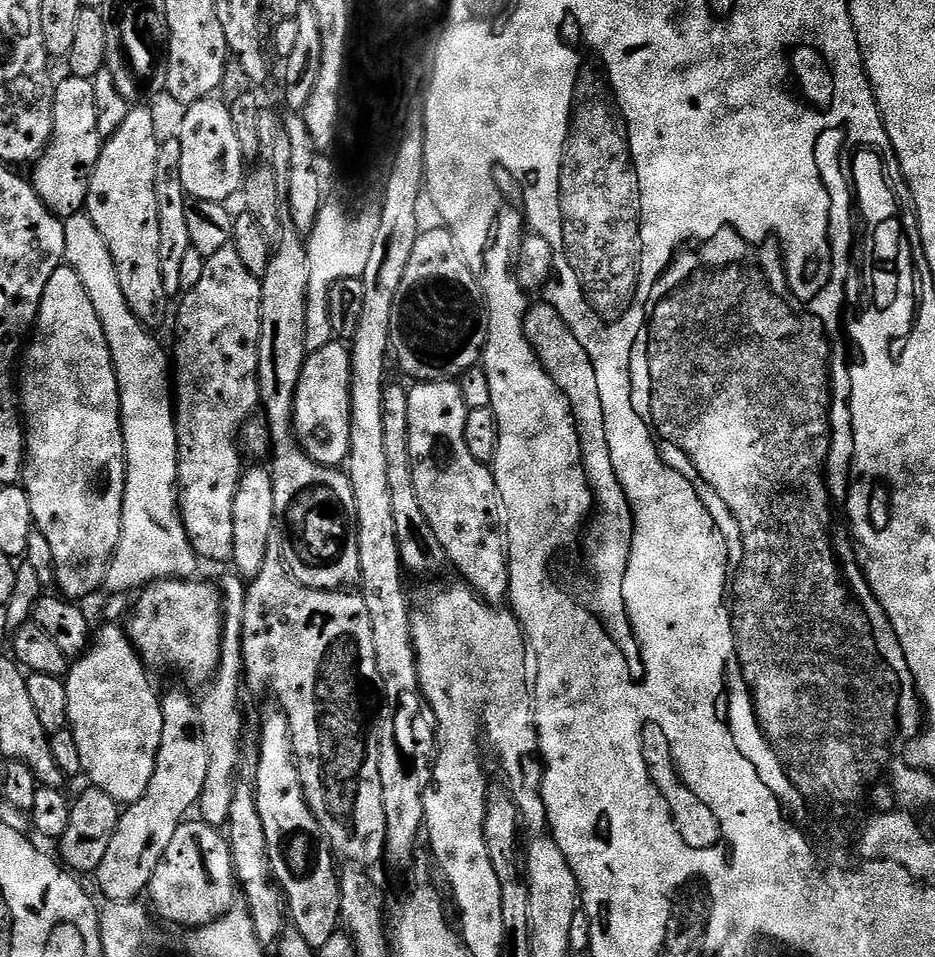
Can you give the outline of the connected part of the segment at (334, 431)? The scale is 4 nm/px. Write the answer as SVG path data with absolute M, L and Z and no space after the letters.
M333 342L322 350L308 352L294 402L296 439L304 453L319 464L340 466L350 450L351 351L343 343Z

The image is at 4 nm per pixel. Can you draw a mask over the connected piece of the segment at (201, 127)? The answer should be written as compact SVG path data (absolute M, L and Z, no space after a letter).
M216 99L199 100L187 105L185 112L188 113L180 120L178 139L182 146L182 186L188 191L189 197L224 204L235 192L237 195L241 191L246 177L246 161L238 142L238 130L234 130L234 122L230 118L228 104Z

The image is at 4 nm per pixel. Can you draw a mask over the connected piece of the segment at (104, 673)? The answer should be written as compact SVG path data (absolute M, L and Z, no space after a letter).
M105 623L105 628L97 627L94 632L94 643L89 647L83 656L79 657L69 667L66 677L66 702L68 703L68 727L74 734L74 742L78 742L78 754L82 754L83 775L88 776L87 783L98 790L106 790L110 798L114 798L121 806L127 806L138 802L146 794L146 786L150 786L150 778L154 778L154 766L158 758L158 746L162 742L162 696L156 693L156 688L152 685L152 680L148 677L149 669L140 658L139 652L128 638L128 633L119 623Z

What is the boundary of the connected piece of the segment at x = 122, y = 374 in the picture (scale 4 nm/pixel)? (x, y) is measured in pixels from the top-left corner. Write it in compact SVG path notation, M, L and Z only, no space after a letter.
M86 214L70 216L64 220L66 234L66 250L64 264L82 278L82 286L86 286L86 294L90 294L90 303L94 305L94 314L98 314L98 322L102 322L102 334L106 334L106 346L110 350L110 358L114 366L114 374L120 391L120 429L124 435L124 505L122 506L122 526L120 541L112 561L108 563L108 572L104 576L103 587L109 593L125 592L130 588L143 589L154 580L178 580L192 578L197 575L198 557L192 549L192 543L180 520L178 507L178 450L176 444L176 418L174 415L174 388L170 383L170 356L155 340L153 333L145 328L142 321L130 310L126 302L126 294L122 294L122 286L118 286L118 270L114 266L114 258L110 258L110 250L106 250L106 242L102 234L98 234L98 226L90 222Z

